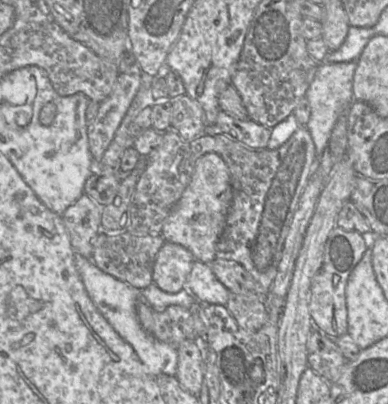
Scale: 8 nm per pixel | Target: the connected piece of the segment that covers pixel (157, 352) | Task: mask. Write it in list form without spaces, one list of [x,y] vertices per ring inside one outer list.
[[[74,255],[76,270],[83,282],[85,290],[93,304],[114,328],[114,330],[134,349],[148,372],[157,377],[160,374],[176,376],[177,347],[161,342],[148,333],[140,324],[137,315],[137,304],[141,291],[99,269],[90,258]]]

